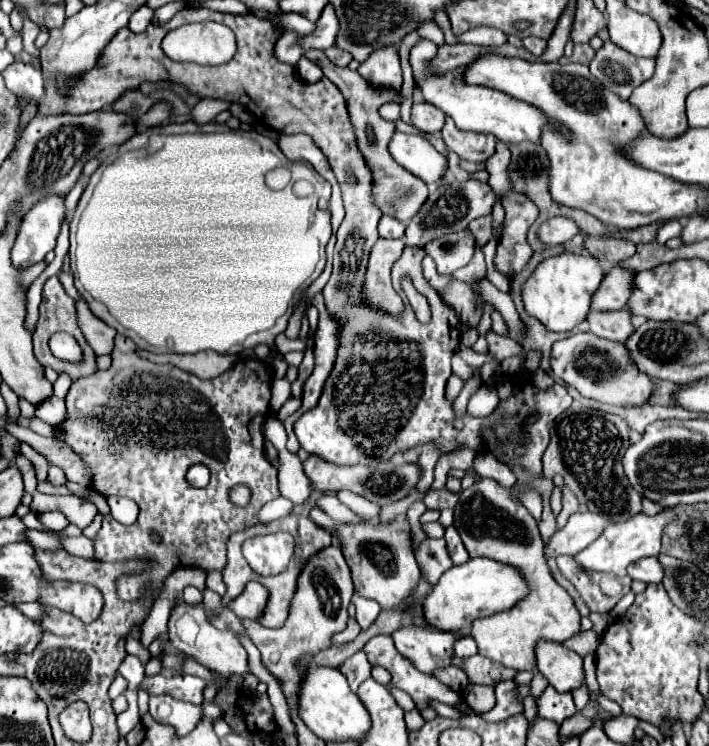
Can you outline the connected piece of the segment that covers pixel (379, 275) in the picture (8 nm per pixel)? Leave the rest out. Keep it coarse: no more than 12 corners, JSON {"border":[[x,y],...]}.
{"border":[[380,238],[372,248],[364,290],[372,306],[400,314],[390,280],[402,240]]}

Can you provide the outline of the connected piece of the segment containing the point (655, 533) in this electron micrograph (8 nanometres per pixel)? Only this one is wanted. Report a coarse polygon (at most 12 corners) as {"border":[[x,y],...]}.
{"border":[[672,512],[610,524],[576,554],[584,570],[626,576],[636,560],[660,554]]}

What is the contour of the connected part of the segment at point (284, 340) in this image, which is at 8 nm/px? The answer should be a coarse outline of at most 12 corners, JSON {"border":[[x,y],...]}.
{"border":[[284,333],[276,337],[275,345],[283,355],[304,351],[304,342],[294,342]]}

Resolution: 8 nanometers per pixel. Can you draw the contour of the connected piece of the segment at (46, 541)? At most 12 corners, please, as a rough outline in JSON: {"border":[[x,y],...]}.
{"border":[[26,530],[26,536],[36,548],[56,550],[54,532]]}

